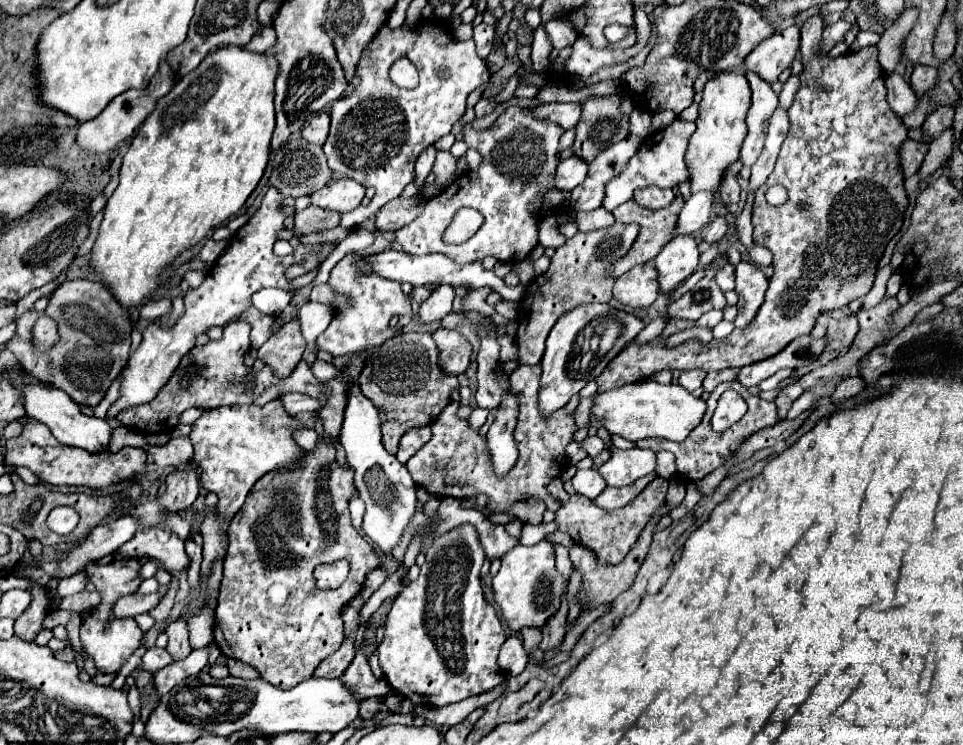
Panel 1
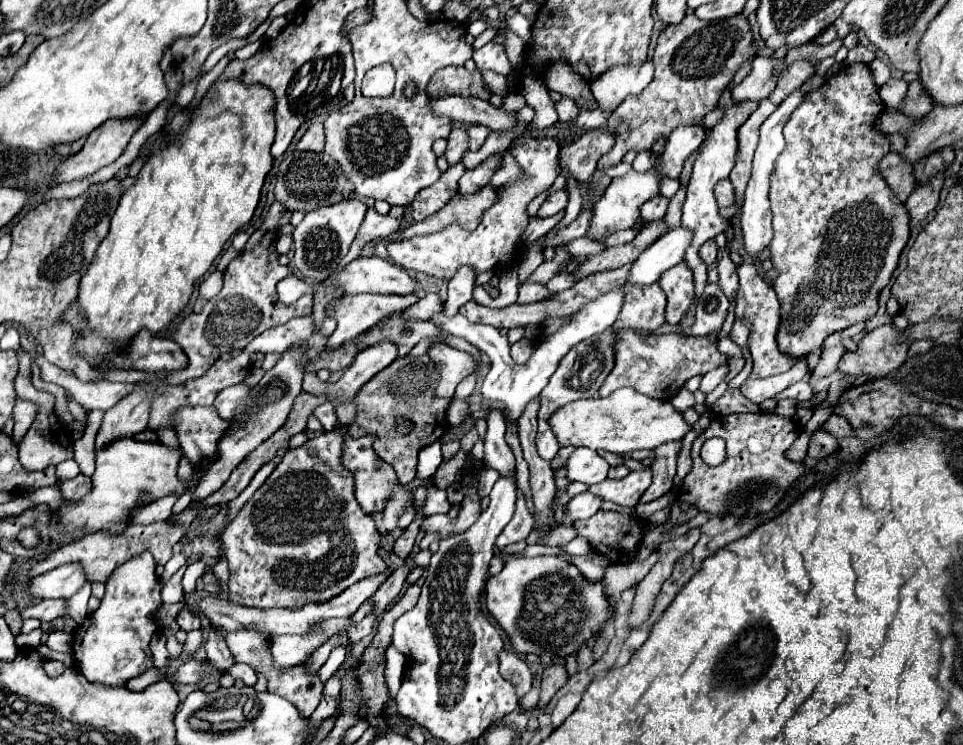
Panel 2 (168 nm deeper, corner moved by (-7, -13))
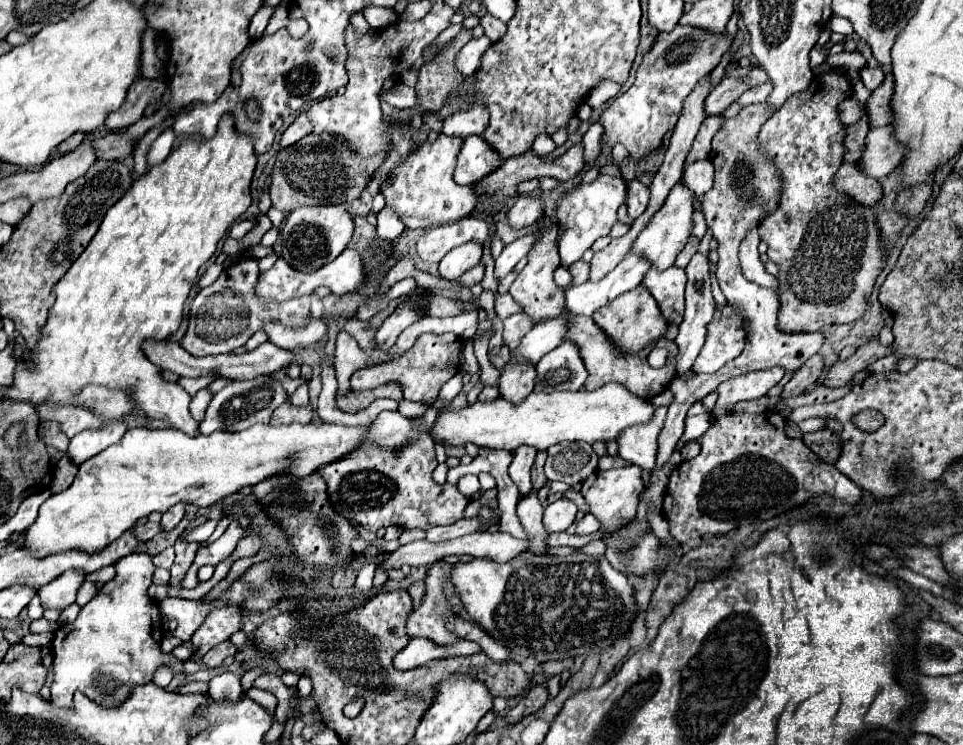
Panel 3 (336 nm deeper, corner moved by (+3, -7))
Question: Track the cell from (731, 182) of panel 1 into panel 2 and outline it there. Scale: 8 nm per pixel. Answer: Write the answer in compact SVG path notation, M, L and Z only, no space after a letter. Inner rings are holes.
M722 179L722 181L716 183L714 197L716 197L716 203L720 207L730 207L732 205L732 201L734 201L734 187L732 187L730 179Z

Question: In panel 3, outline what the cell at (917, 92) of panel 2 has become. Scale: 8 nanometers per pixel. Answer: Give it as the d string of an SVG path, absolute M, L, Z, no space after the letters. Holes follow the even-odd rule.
M886 73L884 83L878 87L878 91L874 91L870 95L870 99L866 103L872 127L888 125L894 119L894 113L892 113L892 107L890 107L892 95L894 95L894 77L892 77L892 73Z

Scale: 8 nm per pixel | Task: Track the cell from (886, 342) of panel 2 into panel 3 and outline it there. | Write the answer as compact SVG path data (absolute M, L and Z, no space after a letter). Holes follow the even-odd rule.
M812 355L796 373L794 377L784 385L782 397L792 397L792 395L800 395L804 393L812 383L816 383L820 379L824 371L824 357L822 355Z

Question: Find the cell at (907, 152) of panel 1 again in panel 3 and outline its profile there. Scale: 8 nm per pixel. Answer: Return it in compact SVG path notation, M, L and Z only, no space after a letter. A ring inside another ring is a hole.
M858 161L844 163L836 177L834 185L838 191L850 195L862 205L876 205L878 199L882 199L882 185L876 179L870 179L870 175L862 175L862 167L858 167Z

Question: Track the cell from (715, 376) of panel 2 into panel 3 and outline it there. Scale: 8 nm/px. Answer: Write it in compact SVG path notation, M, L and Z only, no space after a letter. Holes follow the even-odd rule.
M726 305L724 309L716 309L716 315L708 327L706 343L696 357L692 371L694 373L714 373L728 361L736 359L740 351L744 349L744 321L742 317L732 309L732 305Z

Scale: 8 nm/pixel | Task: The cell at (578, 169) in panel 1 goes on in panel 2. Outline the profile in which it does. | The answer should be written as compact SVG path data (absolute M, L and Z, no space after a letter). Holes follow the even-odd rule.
M562 189L562 191L556 191L556 193L552 193L552 195L542 203L542 207L538 209L536 217L540 217L540 219L552 217L552 215L556 215L558 211L562 211L562 209L566 207L566 203L568 203L568 193L566 193L564 189Z

